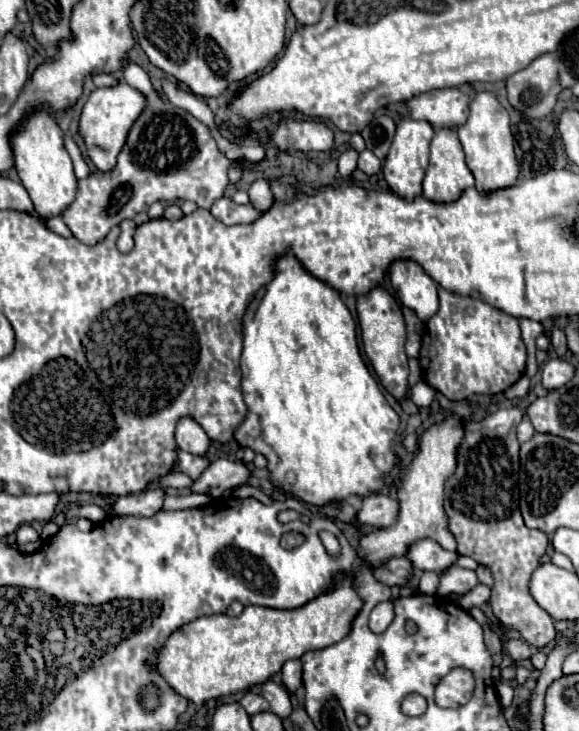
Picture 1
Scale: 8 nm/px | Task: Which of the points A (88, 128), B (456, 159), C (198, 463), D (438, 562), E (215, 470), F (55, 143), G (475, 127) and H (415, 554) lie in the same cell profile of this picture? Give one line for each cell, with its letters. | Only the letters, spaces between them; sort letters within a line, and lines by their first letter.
A
B
C
D H
E
F
G

